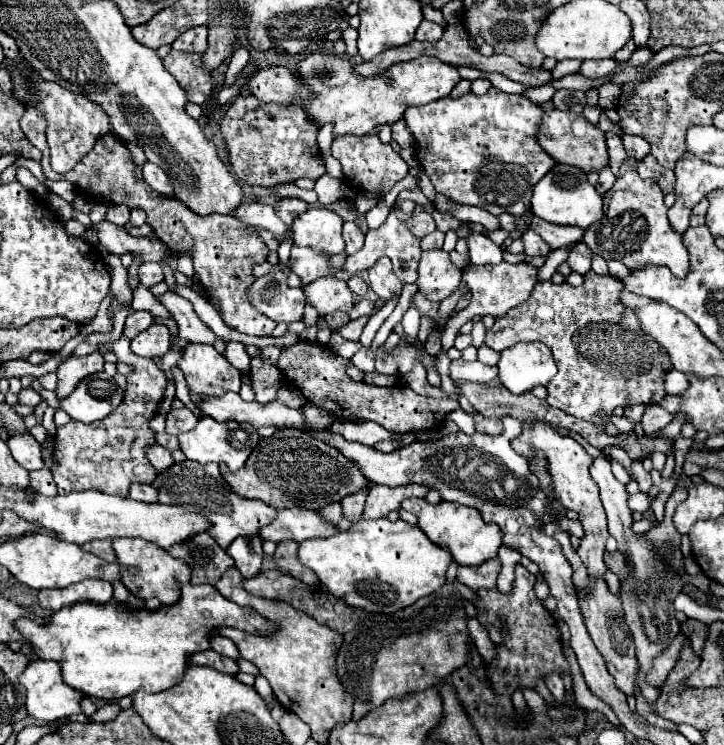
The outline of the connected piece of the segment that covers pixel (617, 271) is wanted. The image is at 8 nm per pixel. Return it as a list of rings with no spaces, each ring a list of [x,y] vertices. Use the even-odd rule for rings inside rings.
[[[613,259],[609,261],[609,273],[611,273],[613,277],[617,277],[617,279],[623,281],[623,279],[627,279],[627,277],[631,275],[631,269],[627,269],[621,261]]]

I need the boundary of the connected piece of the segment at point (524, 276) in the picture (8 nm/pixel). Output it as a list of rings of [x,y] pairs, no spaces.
[[[501,261],[499,265],[481,265],[481,267],[477,267],[477,265],[471,263],[471,265],[467,265],[467,267],[463,269],[463,281],[471,287],[471,295],[473,295],[473,297],[471,297],[471,303],[469,303],[463,311],[459,311],[453,319],[449,319],[447,327],[445,327],[442,332],[442,349],[437,356],[437,369],[442,381],[441,389],[445,391],[445,395],[447,395],[449,399],[455,399],[457,393],[459,393],[459,389],[455,387],[455,383],[453,383],[451,377],[449,377],[449,364],[451,360],[447,356],[447,349],[453,347],[453,339],[457,337],[461,325],[467,323],[467,321],[471,321],[471,319],[475,319],[475,317],[481,319],[481,317],[485,317],[485,315],[491,315],[491,317],[499,319],[501,315],[505,315],[505,313],[511,311],[513,307],[525,303],[525,301],[529,299],[533,287],[535,287],[535,283],[537,283],[537,269],[535,269],[533,265],[529,265],[529,263],[511,265],[511,263]]]

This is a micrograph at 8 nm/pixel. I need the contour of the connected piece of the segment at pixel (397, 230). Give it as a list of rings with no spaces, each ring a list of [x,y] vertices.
[[[391,211],[389,217],[387,217],[387,221],[379,229],[369,229],[367,231],[363,249],[359,249],[357,253],[349,255],[343,269],[349,271],[349,273],[359,273],[359,271],[369,269],[379,257],[389,257],[393,261],[395,275],[403,283],[415,283],[417,281],[417,263],[419,263],[419,257],[421,257],[421,245],[419,243],[421,243],[421,239],[411,233],[411,229],[407,227],[407,223],[403,219],[399,219],[395,215],[395,211]]]

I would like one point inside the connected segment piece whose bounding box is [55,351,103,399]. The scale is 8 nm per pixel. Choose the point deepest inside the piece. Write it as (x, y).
(71, 371)

